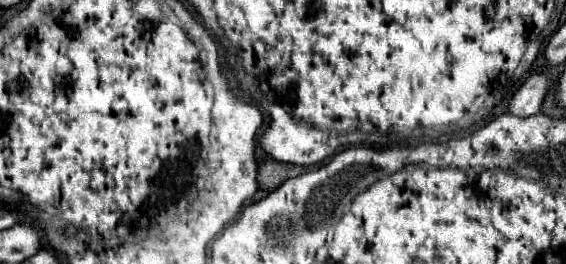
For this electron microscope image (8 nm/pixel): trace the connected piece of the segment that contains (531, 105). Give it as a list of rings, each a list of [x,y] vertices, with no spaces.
[[[532,74],[512,96],[508,104],[508,114],[514,114],[514,116],[538,114],[546,92],[548,92],[548,76]]]

